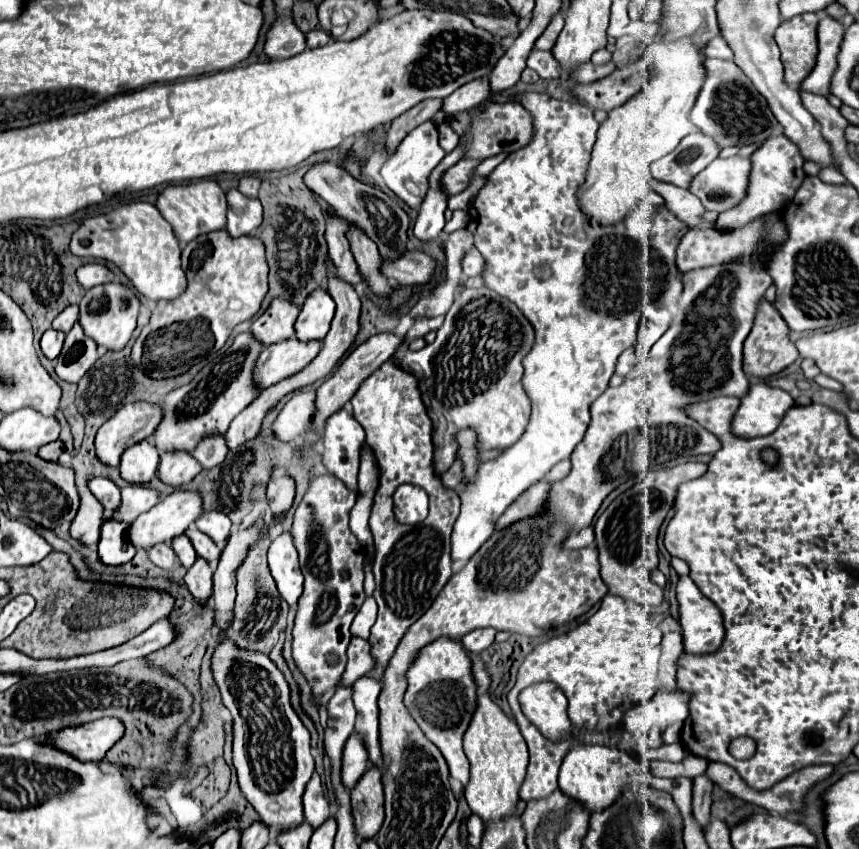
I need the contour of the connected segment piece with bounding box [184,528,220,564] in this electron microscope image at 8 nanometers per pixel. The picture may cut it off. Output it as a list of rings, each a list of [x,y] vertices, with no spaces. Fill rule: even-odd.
[[[188,528],[188,532],[184,532],[184,534],[192,540],[194,548],[198,550],[198,556],[206,558],[210,564],[216,564],[216,560],[220,556],[220,550],[216,548],[216,544],[212,542],[210,536],[204,536],[204,532],[200,532],[196,528]]]

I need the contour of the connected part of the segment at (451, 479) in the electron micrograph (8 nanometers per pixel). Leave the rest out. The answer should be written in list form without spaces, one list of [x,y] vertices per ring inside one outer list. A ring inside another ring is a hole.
[[[456,458],[454,464],[452,464],[452,468],[446,470],[444,476],[442,476],[442,484],[444,484],[444,486],[448,486],[448,488],[456,488],[456,486],[462,482],[460,472],[464,472],[464,468],[460,468],[460,466],[462,466],[462,464],[460,464],[460,460]]]

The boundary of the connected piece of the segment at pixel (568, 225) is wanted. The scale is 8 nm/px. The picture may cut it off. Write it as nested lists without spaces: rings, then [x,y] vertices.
[[[534,92],[520,94],[518,102],[534,116],[534,138],[526,148],[512,152],[512,156],[492,170],[488,184],[480,190],[468,210],[468,230],[474,236],[474,246],[484,256],[484,272],[480,274],[484,286],[512,300],[536,332],[534,346],[522,360],[522,384],[524,392],[532,400],[532,414],[520,440],[498,458],[480,464],[476,476],[460,486],[462,510],[452,530],[452,562],[466,562],[472,558],[474,552],[492,536],[496,520],[506,512],[506,508],[522,492],[526,492],[528,486],[540,482],[552,466],[570,458],[574,448],[582,442],[590,422],[588,408],[608,388],[616,358],[642,339],[637,337],[636,340],[642,298],[668,292],[678,300],[682,294],[676,248],[688,232],[688,226],[666,206],[640,204],[624,220],[612,226],[600,226],[582,216],[578,190],[584,184],[598,130],[592,108]]]

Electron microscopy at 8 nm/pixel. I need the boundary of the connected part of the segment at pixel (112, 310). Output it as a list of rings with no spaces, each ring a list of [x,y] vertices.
[[[108,282],[100,284],[86,292],[86,296],[80,302],[80,324],[86,332],[86,336],[92,336],[98,346],[106,350],[120,350],[128,344],[132,338],[132,332],[136,330],[136,318],[140,312],[140,300],[136,292],[124,284]]]

